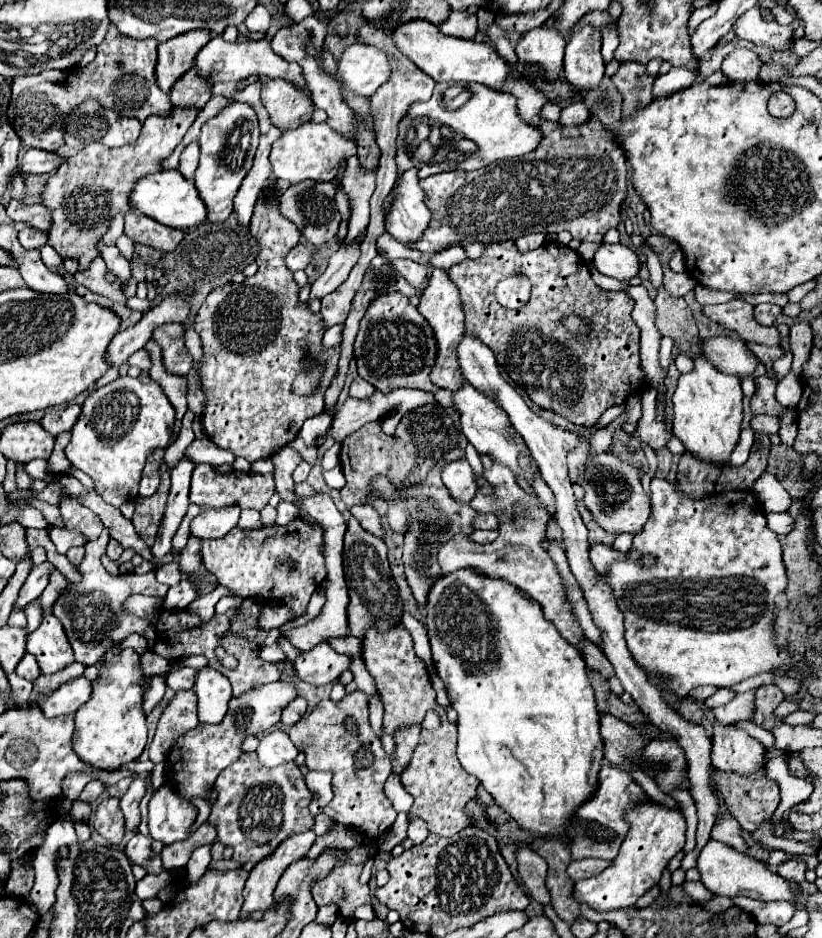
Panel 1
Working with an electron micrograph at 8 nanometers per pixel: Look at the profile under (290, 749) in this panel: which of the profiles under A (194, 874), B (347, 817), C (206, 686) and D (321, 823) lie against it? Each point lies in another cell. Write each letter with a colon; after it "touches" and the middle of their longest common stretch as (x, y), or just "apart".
A: apart
B: touches (292, 742)
C: apart
D: apart

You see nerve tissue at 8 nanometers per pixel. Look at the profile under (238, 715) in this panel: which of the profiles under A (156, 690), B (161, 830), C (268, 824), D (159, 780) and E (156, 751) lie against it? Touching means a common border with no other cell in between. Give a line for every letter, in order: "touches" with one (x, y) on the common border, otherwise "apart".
A: apart
B: touches (178, 791)
C: touches (225, 768)
D: touches (168, 770)
E: touches (178, 739)

